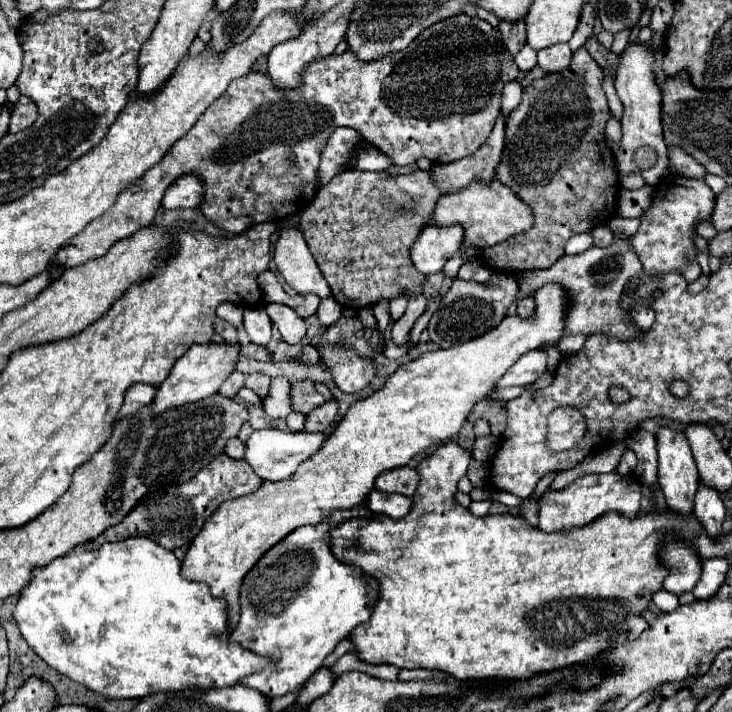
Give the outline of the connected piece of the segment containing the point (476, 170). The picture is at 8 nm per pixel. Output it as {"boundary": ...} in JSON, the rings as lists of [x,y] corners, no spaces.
{"boundary":[[[505,114],[497,118],[493,134],[487,138],[481,150],[445,166],[435,164],[431,170],[433,184],[441,190],[443,196],[455,194],[467,188],[471,182],[489,184],[491,180],[495,180],[495,172],[503,156],[503,146],[505,146]]]}

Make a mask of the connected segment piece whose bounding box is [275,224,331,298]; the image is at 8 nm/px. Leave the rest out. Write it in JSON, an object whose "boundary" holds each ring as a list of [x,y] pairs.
{"boundary":[[[281,224],[281,236],[275,246],[275,264],[297,294],[317,294],[321,298],[331,296],[329,284],[321,270],[317,270],[317,262],[297,228]]]}

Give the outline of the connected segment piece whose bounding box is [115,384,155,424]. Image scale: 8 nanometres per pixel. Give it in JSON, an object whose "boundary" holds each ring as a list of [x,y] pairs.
{"boundary":[[[135,384],[135,386],[131,386],[127,390],[127,394],[125,394],[125,404],[123,404],[123,408],[119,410],[119,414],[115,418],[115,424],[121,422],[121,418],[125,418],[129,414],[135,414],[143,406],[147,406],[153,400],[153,394],[155,394],[155,388],[149,386],[149,384]]]}

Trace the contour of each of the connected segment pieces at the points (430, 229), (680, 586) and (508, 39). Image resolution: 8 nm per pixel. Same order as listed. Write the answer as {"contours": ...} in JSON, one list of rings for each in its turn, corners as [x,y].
{"contours":[[[[461,224],[425,226],[425,230],[421,230],[421,238],[417,238],[411,250],[415,268],[423,274],[441,272],[445,262],[463,248],[465,230],[461,228]]],[[[665,542],[661,562],[669,568],[669,576],[663,582],[663,588],[675,596],[685,592],[693,592],[695,584],[701,578],[701,564],[695,558],[693,550],[685,546],[685,542]]],[[[501,20],[499,30],[501,30],[503,42],[509,48],[509,52],[517,54],[521,50],[521,46],[525,44],[525,24],[523,24],[523,20],[515,20],[515,22]]]]}

